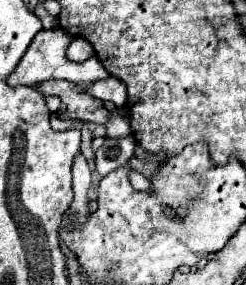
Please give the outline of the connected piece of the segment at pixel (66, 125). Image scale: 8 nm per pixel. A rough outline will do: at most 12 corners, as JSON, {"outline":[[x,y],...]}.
{"outline":[[51,114],[51,128],[57,132],[81,128],[79,120],[61,120]]}

